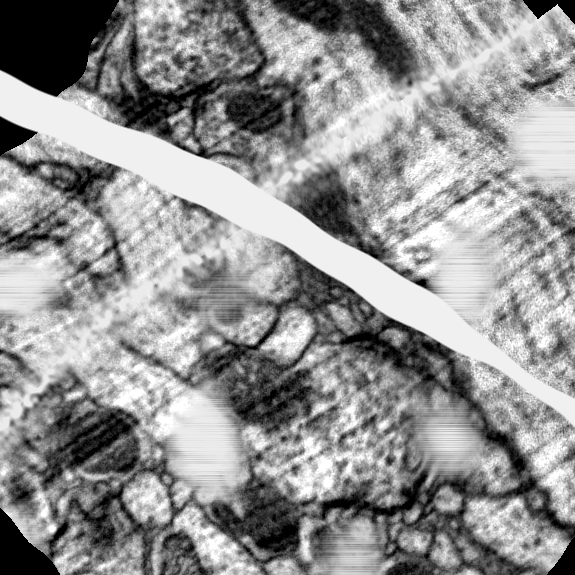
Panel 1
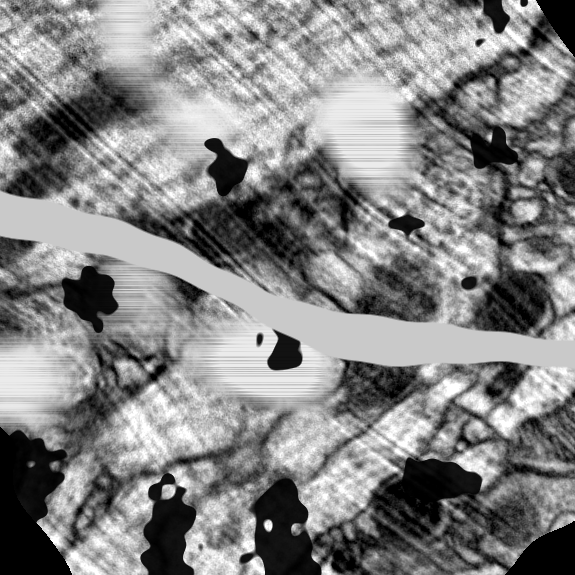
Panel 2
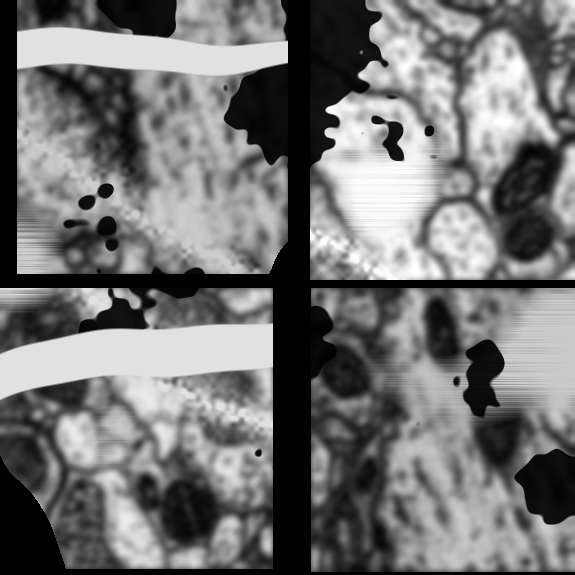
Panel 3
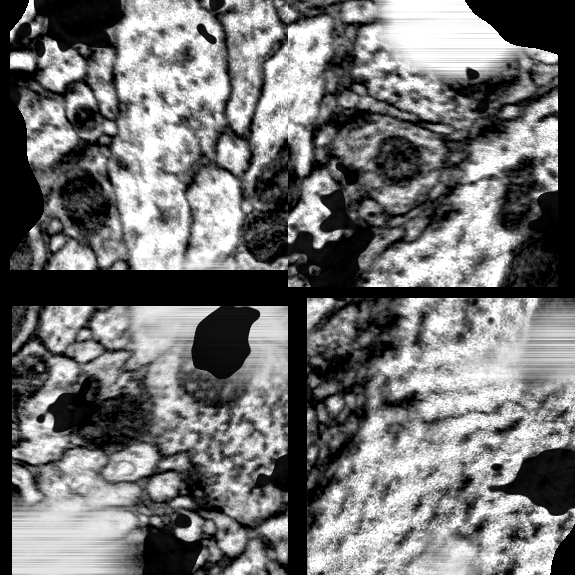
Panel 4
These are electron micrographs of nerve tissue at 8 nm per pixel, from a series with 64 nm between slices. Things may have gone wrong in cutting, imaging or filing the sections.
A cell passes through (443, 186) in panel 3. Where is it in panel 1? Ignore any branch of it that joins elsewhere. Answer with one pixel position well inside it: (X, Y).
(111, 290)

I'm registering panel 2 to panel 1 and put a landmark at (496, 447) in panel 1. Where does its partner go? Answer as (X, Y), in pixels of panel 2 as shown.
(462, 92)

